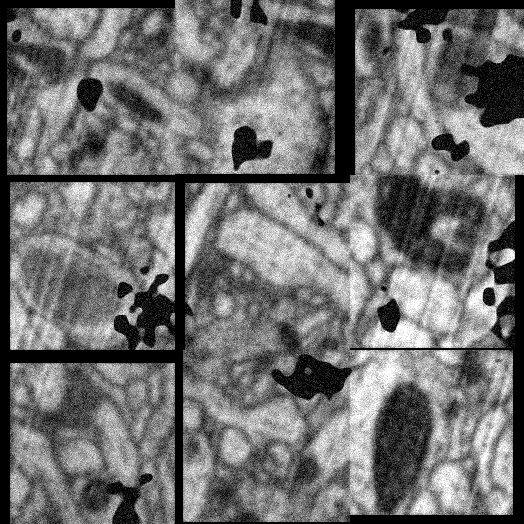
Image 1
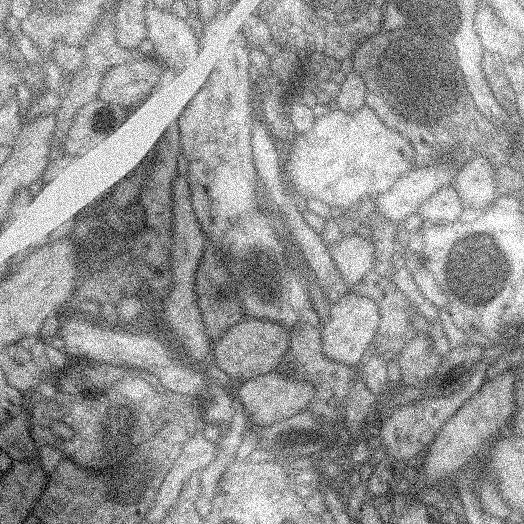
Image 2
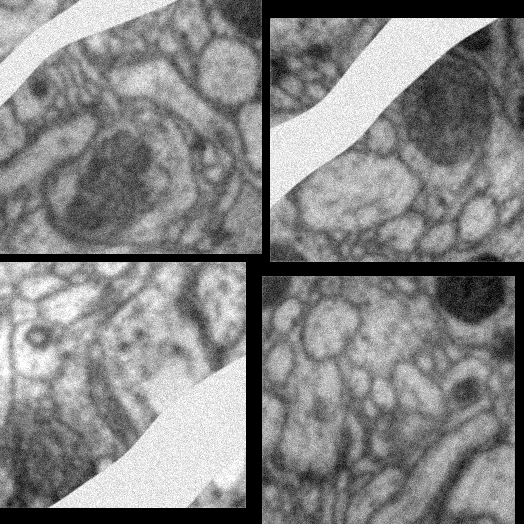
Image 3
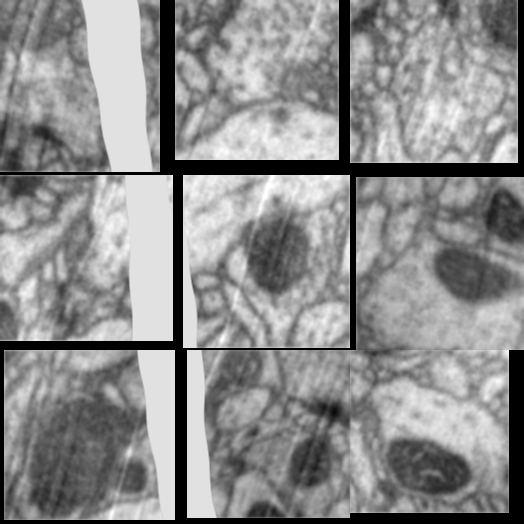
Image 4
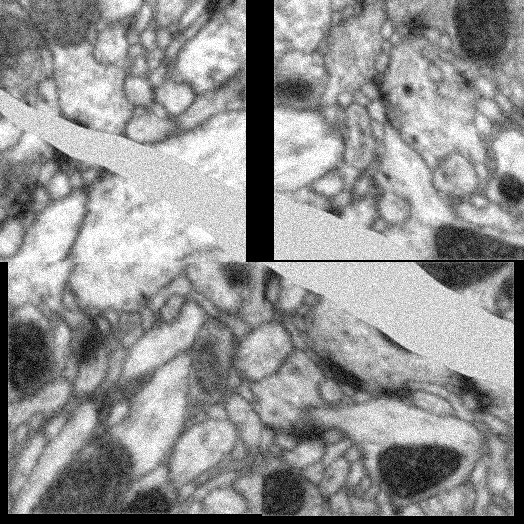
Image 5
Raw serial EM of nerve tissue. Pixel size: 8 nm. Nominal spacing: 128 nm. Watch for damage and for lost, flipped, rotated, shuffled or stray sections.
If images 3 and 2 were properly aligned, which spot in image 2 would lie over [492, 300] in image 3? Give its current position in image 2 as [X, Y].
[504, 277]

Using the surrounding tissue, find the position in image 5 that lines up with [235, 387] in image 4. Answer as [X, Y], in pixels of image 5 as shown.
[201, 412]

